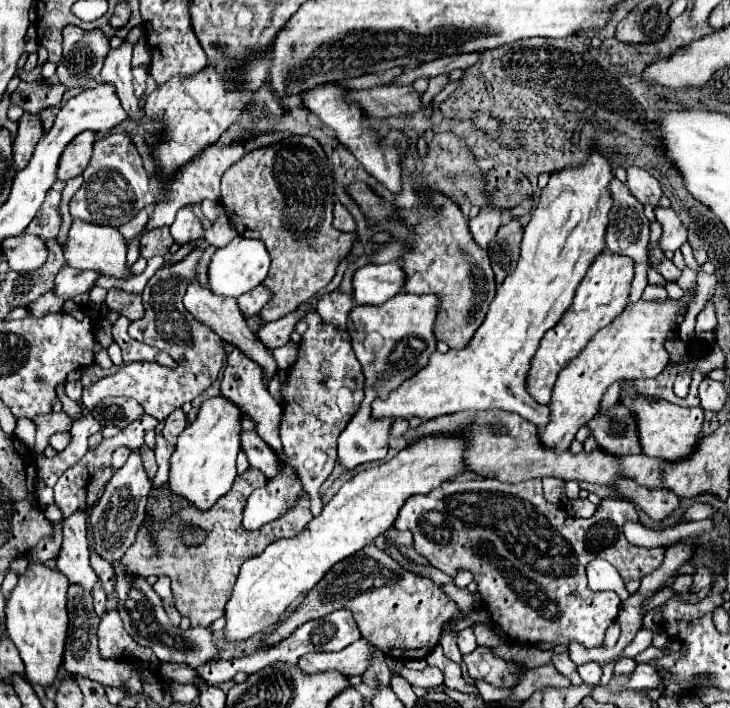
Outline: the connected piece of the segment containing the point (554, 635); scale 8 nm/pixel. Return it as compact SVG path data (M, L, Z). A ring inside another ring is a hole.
M477 478L451 480L431 494L409 498L399 512L395 526L399 526L399 530L411 530L415 550L445 574L455 576L457 570L471 570L483 608L493 616L493 622L505 632L507 638L521 644L551 644L565 638L575 640L585 648L595 648L603 644L605 630L611 622L615 622L621 602L615 592L587 590L587 564L595 558L603 558L617 568L625 582L629 582L641 580L649 572L657 570L665 558L663 546L641 548L627 542L623 524L629 520L639 522L637 508L631 500L603 498L591 518L577 518L563 506L551 504L543 498L539 478L519 484L505 484L495 478Z

